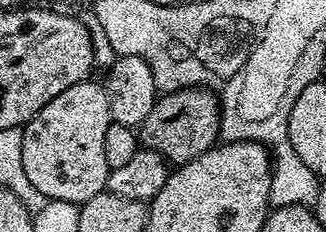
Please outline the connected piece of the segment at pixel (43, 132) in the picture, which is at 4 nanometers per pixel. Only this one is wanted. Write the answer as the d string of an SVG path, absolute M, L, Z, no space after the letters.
M90 79L80 81L67 91L55 95L47 107L43 107L21 129L23 135L23 171L27 171L27 179L31 179L31 187L39 191L51 201L70 201L80 207L87 199L106 192L109 184L109 167L104 151L104 140L111 122L109 116L109 100L105 94L104 84Z

